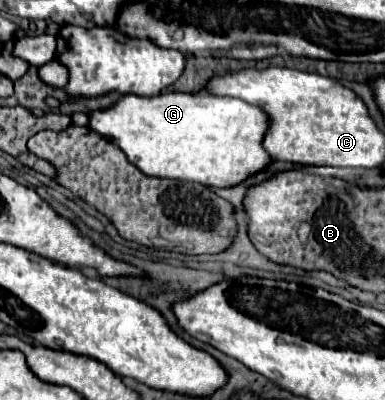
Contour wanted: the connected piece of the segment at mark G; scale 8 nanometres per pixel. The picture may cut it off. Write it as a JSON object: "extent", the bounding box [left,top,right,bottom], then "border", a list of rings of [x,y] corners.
{"extent":[89,93,273,187],"border":[[[163,93],[155,97],[123,95],[111,109],[91,113],[89,127],[121,147],[133,165],[153,177],[197,181],[207,187],[235,187],[265,171],[273,163],[269,153],[263,149],[269,115],[257,105],[249,105],[233,97],[219,97],[211,93]]]}

